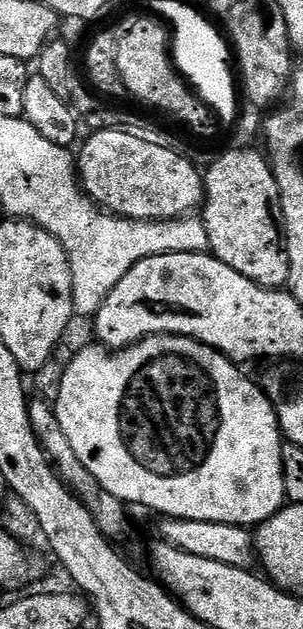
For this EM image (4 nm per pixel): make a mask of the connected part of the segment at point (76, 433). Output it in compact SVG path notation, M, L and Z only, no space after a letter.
M176 335L146 337L127 349L117 351L107 351L91 343L78 352L72 363L68 363L64 379L60 383L60 395L57 401L53 402L54 414L60 419L60 427L64 427L64 435L68 435L68 443L72 443L72 451L76 451L80 463L84 463L84 467L88 467L88 471L96 475L101 485L121 501L131 506L143 505L146 509L155 509L156 512L162 513L158 515L183 517L186 521L211 521L257 527L275 517L287 504L284 471L280 463L284 438L281 429L278 428L278 416L274 414L270 400L255 382L253 385L238 369L241 368L223 353L218 353L204 343L193 341L190 337Z

